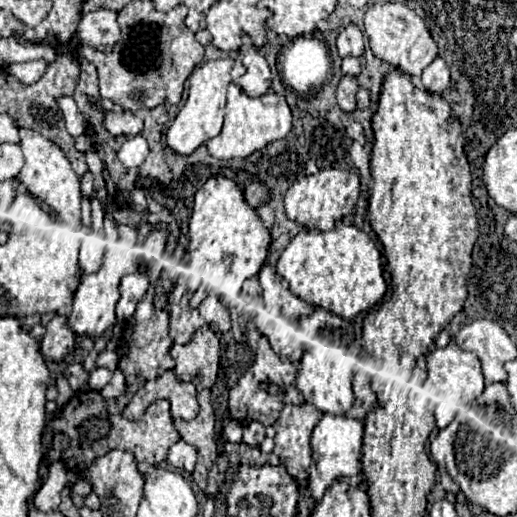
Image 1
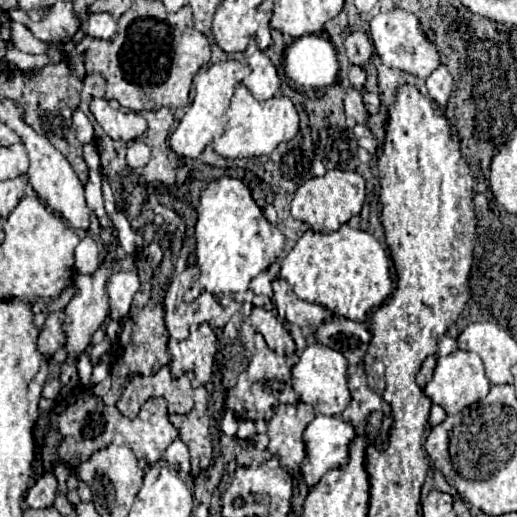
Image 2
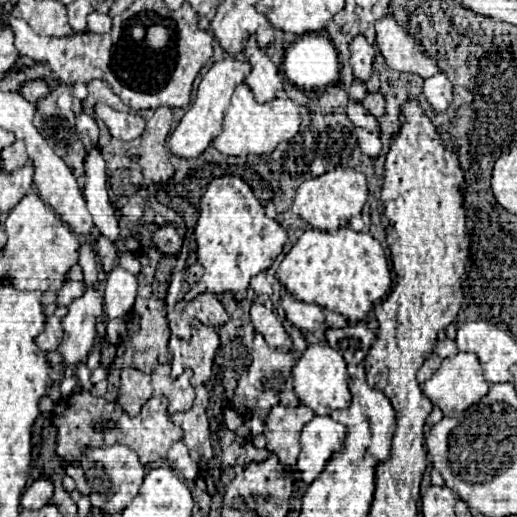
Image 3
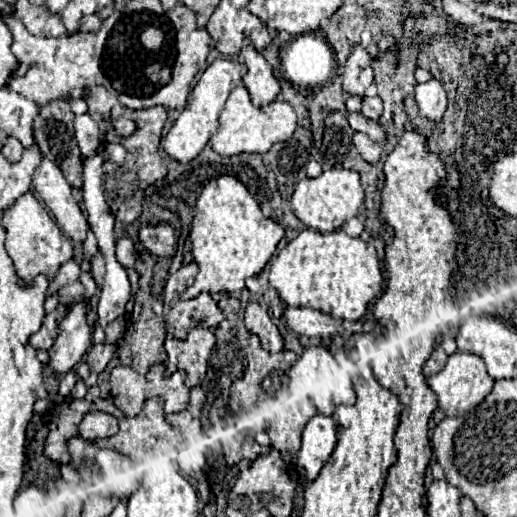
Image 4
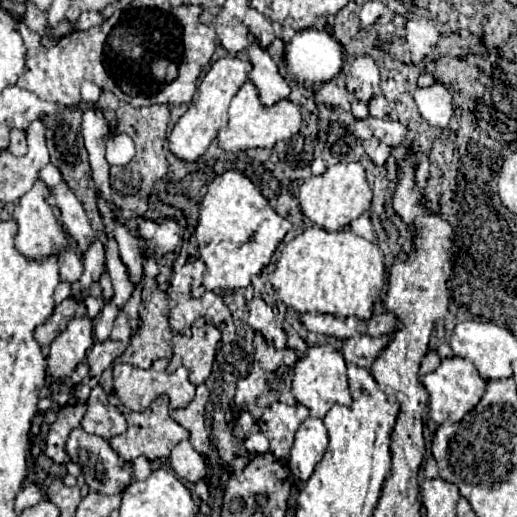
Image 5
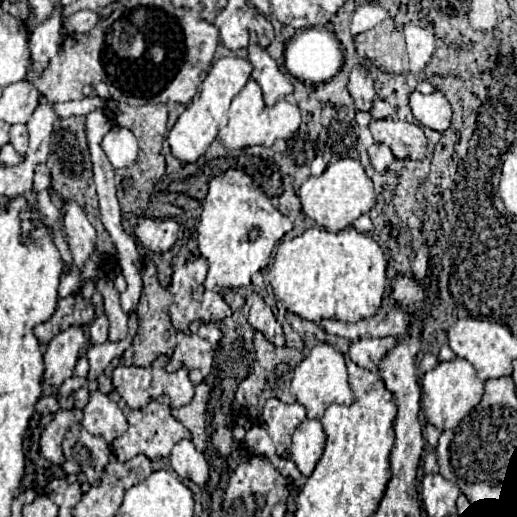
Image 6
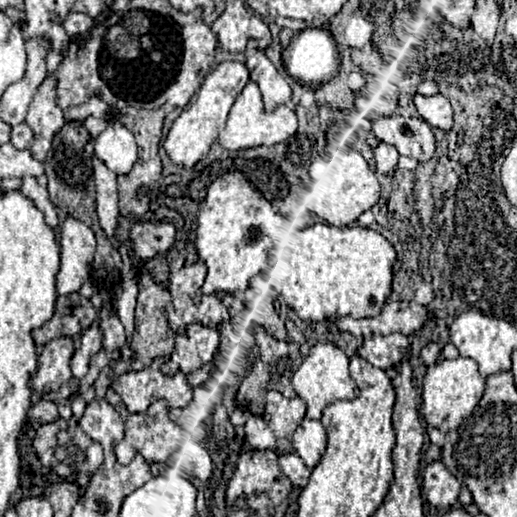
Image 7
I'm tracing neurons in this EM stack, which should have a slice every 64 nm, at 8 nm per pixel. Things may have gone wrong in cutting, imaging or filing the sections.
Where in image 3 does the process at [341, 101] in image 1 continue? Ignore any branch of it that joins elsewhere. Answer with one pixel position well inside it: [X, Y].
[360, 117]

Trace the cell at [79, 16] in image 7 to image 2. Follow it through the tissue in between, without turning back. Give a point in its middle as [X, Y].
[101, 26]

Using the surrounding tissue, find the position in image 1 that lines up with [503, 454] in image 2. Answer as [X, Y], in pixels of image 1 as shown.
[509, 455]

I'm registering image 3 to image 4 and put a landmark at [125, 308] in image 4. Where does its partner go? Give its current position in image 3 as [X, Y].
[130, 306]

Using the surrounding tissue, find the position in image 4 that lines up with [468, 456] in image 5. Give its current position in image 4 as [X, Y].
[473, 454]

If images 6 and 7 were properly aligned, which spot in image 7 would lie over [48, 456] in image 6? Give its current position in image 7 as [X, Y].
[46, 460]

